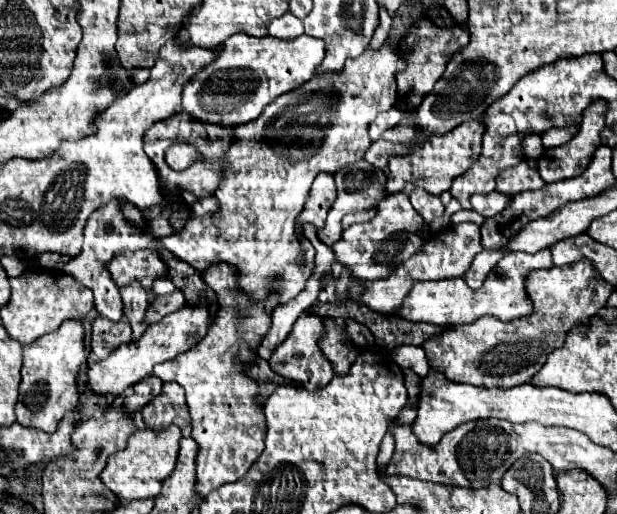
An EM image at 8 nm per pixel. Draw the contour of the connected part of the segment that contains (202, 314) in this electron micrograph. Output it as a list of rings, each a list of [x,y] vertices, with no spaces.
[[[207,302],[187,304],[181,310],[165,316],[161,322],[149,326],[139,340],[129,342],[125,346],[119,346],[107,360],[91,364],[89,370],[87,370],[91,390],[97,392],[97,394],[119,396],[127,386],[133,386],[139,380],[143,380],[145,376],[149,376],[153,372],[155,364],[171,360],[179,352],[185,352],[185,350],[193,348],[193,344],[197,344],[207,334],[209,324],[211,324],[211,312],[209,312]]]

